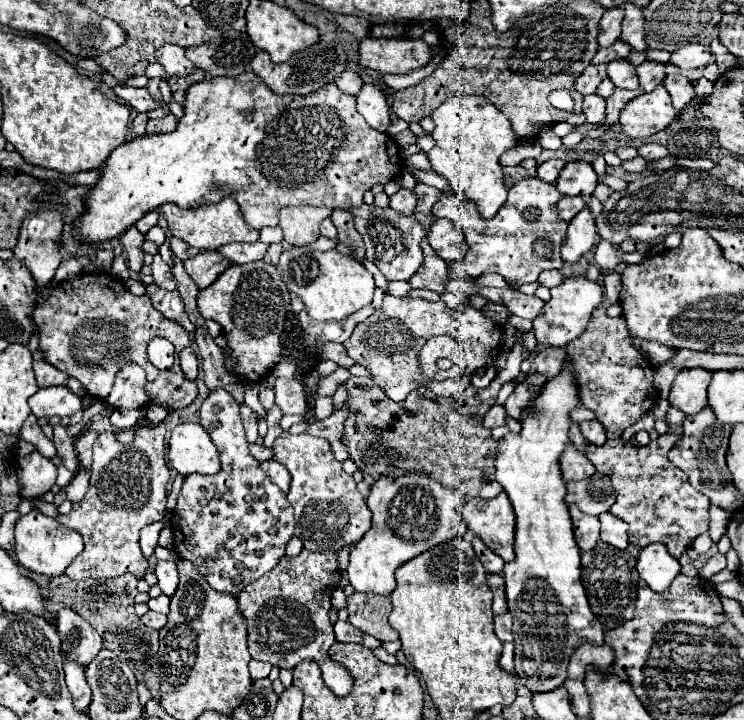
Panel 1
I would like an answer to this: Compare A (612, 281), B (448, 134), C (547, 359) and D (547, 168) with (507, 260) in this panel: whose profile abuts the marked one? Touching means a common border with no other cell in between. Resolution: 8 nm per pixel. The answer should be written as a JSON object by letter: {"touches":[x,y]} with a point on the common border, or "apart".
{"A":"apart","B":{"touches":[479,210]},"C":"apart","D":{"touches":[545,180]}}

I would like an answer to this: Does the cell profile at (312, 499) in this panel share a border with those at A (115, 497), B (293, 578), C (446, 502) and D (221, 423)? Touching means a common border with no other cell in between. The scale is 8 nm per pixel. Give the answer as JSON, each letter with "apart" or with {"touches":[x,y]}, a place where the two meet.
{"A":"apart","B":{"touches":[320,551]},"C":{"touches":[370,523]},"D":{"touches":[292,513]}}

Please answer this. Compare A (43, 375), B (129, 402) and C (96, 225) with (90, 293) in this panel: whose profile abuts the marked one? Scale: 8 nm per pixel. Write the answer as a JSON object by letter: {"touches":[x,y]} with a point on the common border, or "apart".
{"A":{"touches":[56,367]},"B":{"touches":[144,386]},"C":"apart"}

